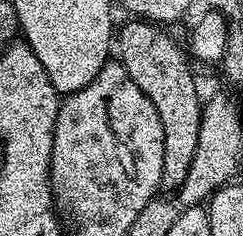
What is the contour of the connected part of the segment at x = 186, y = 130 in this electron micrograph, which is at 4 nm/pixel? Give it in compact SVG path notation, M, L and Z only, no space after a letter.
M130 18L116 32L117 63L128 70L128 78L140 86L140 90L156 106L160 114L162 141L164 142L164 162L162 163L161 187L173 190L188 176L188 166L192 166L192 154L196 154L196 142L200 134L203 97L198 97L198 84L187 53L165 32L165 27L149 19Z

